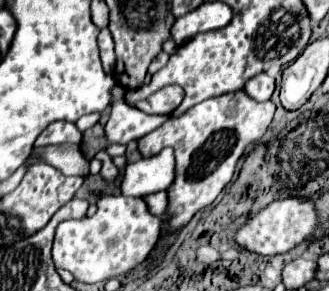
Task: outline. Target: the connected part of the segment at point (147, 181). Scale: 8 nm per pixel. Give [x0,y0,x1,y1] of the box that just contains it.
[120,147,176,197]

